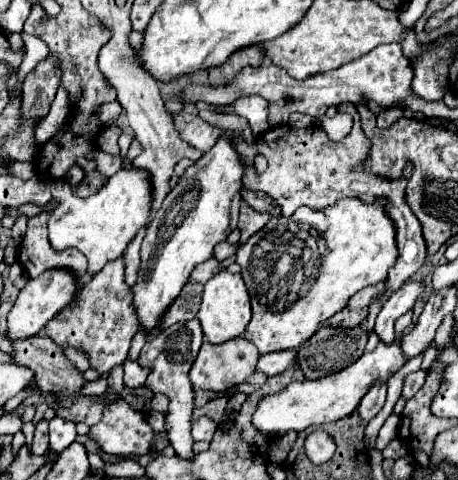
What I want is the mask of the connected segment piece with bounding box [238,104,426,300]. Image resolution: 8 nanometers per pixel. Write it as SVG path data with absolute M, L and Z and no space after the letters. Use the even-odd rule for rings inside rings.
M338 104L338 112L348 112L354 118L352 132L342 142L332 142L320 126L310 126L310 128L278 126L278 128L270 128L254 144L238 142L238 150L244 156L244 162L250 166L248 174L244 176L244 188L262 190L270 194L282 208L284 216L292 216L294 210L304 204L314 210L322 210L334 204L338 198L346 198L346 196L358 196L364 202L370 202L376 196L386 196L388 198L386 208L390 218L396 224L396 244L400 252L398 264L388 272L388 278L386 278L386 294L384 294L384 300L386 300L424 264L424 258L426 258L426 242L422 236L422 226L406 204L406 184L412 176L412 166L406 166L406 172L400 180L372 178L370 174L356 168L366 158L370 144L368 144L368 138L364 136L356 106ZM256 154L264 154L268 160L268 170L262 176L258 176L252 168L252 160Z

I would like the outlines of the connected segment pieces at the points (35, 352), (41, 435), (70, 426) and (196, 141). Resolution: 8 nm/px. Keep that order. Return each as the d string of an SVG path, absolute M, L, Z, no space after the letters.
M30 336L30 340L12 340L12 360L20 366L28 366L34 370L36 374L36 384L42 392L60 392L66 396L66 400L62 402L62 406L70 406L78 396L76 392L82 388L82 384L86 382L82 378L82 372L78 372L70 362L68 358L64 356L64 350L54 344L52 340L48 340L46 336Z
M40 420L36 424L36 432L34 432L34 440L32 440L30 448L36 456L40 456L48 450L48 422L46 420Z
M54 416L50 420L50 448L56 452L62 452L62 448L66 448L68 444L72 444L76 440L76 428L74 422L68 422L60 416Z
M184 110L178 112L174 116L174 124L176 124L176 130L180 132L180 138L203 153L208 152L220 136L220 128L210 126L194 112L184 112Z

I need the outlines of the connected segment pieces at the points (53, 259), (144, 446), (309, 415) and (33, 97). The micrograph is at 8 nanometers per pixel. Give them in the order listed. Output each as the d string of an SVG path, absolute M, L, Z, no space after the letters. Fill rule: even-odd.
M48 212L32 216L28 220L28 230L22 238L18 260L24 266L30 278L36 278L48 268L70 268L78 278L78 288L86 284L86 258L84 254L76 252L76 248L66 248L64 252L56 252L48 244Z
M118 398L112 408L104 410L104 418L90 428L88 438L100 442L110 454L144 456L152 446L152 428L144 412L134 410L126 400Z
M396 338L392 344L384 344L380 342L376 346L376 350L366 352L364 356L360 356L360 360L356 360L354 364L350 364L348 368L318 378L318 380L304 380L304 382L290 382L282 392L266 396L260 404L258 410L252 416L252 422L256 424L256 428L260 428L262 432L274 432L272 436L280 436L286 434L290 430L302 432L304 428L316 424L326 424L326 422L336 422L340 418L346 418L348 414L352 414L356 410L356 406L360 404L360 400L364 398L364 394L368 392L368 388L376 382L376 380L388 380L394 372L398 372L404 364L404 352L400 352L400 340Z
M54 58L42 60L26 78L22 86L22 114L32 120L46 116L50 110L50 104L54 102L56 90L60 82L60 70Z

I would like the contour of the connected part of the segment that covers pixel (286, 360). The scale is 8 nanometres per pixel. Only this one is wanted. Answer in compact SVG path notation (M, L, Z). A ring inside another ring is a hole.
M288 350L288 352L272 352L272 354L264 354L258 360L256 370L264 372L268 376L276 376L284 370L288 370L290 366L298 364L298 352L296 350Z

